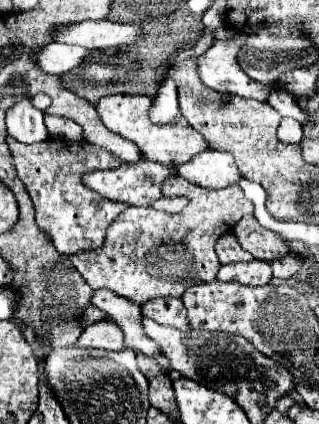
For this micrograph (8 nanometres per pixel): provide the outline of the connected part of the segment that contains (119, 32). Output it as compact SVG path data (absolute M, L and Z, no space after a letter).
M85 20L77 26L53 26L53 40L77 44L91 50L111 50L131 46L141 36L133 24L115 24L109 20Z

